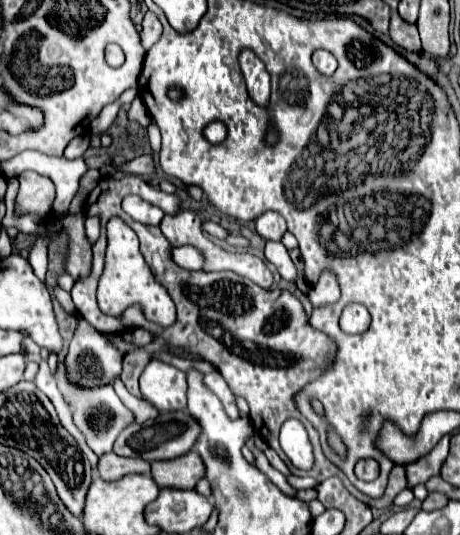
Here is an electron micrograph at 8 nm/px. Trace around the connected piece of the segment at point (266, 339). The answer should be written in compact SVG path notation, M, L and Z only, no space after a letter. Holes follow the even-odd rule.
M125 175L125 177L105 177L99 181L97 189L89 193L87 201L85 201L85 211L87 215L99 215L101 217L101 237L97 239L97 243L93 245L93 271L87 279L83 281L77 281L73 291L71 291L71 297L73 297L73 303L79 311L79 315L89 321L95 329L103 331L103 333L123 333L125 329L129 327L141 327L141 329L147 329L151 333L155 333L155 343L139 349L139 351L133 351L133 353L127 353L123 357L123 373L121 373L121 381L125 383L127 391L135 397L141 397L139 393L139 385L137 385L137 379L141 375L141 371L145 369L145 365L149 363L151 355L155 351L163 351L165 347L165 341L173 343L173 345L179 345L179 347L185 347L185 349L191 349L193 353L205 357L205 361L211 361L215 363L215 367L221 371L221 375L225 377L225 381L229 383L229 387L233 389L235 395L243 395L249 403L249 417L251 417L251 423L255 427L255 431L267 441L267 445L271 449L277 451L277 455L285 461L285 465L291 469L293 475L299 475L299 477L313 477L317 481L325 481L327 477L333 477L337 475L343 485L347 487L349 493L353 493L359 501L363 501L365 505L369 507L377 507L377 509L383 509L383 507L389 507L393 505L395 497L407 489L407 477L404 465L395 465L389 474L389 482L383 499L367 499L361 491L353 489L353 483L345 477L345 473L333 465L321 451L321 445L319 445L319 433L317 429L299 413L297 409L297 403L295 403L295 395L311 381L319 379L319 375L333 363L333 355L337 353L337 345L335 341L315 329L311 323L309 323L309 317L301 305L301 301L289 293L289 291L281 291L279 297L269 305L269 291L267 289L261 289L257 283L253 283L251 279L247 277L241 277L233 271L227 271L227 273L203 273L203 271L187 271L183 267L179 267L173 257L171 257L171 249L173 245L165 239L165 235L161 233L159 227L153 227L153 225L143 225L143 223L137 223L133 221L131 217L127 217L121 209L121 195L129 195L133 193L135 189L153 189L151 185L147 185L141 177L137 175ZM111 217L121 217L139 237L141 241L141 253L147 261L147 265L151 267L155 279L167 289L167 293L171 295L171 299L175 301L177 305L177 321L171 325L171 327L163 327L149 321L143 313L125 313L121 319L115 319L115 317L109 317L109 315L103 315L97 307L97 301L95 301L95 289L97 289L97 279L103 271L103 257L105 257L105 247L107 247L107 235L105 235L105 225ZM287 419L299 419L307 433L309 433L309 439L313 443L313 449L315 449L315 465L311 471L299 471L295 469L291 463L287 463L285 459L285 453L281 451L279 447L279 429L281 425L287 421Z

